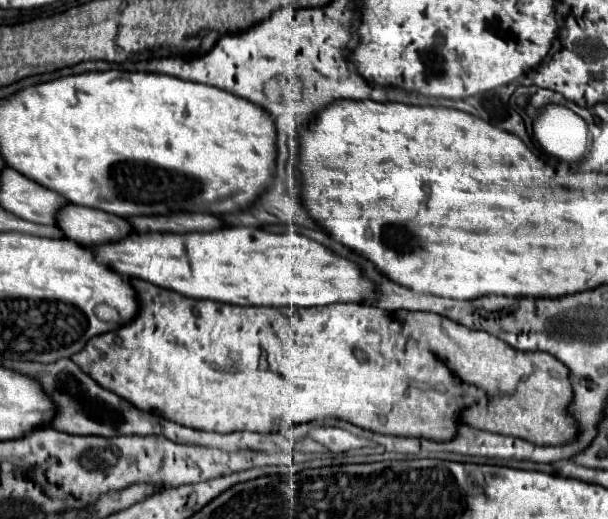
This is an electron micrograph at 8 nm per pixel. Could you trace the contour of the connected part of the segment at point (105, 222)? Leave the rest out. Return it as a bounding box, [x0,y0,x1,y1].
[57,203,133,245]

